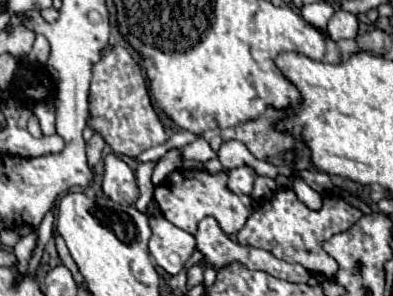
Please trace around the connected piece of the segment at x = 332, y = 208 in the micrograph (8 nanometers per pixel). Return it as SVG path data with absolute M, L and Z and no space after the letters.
M280 188L280 190L276 190L276 194L270 200L262 202L256 208L256 212L246 220L244 228L238 232L238 242L244 244L244 246L254 246L254 248L268 250L280 260L302 264L306 270L310 270L314 274L316 272L324 274L326 278L332 280L334 278L334 270L338 270L338 264L334 262L334 258L330 258L322 250L322 242L332 238L338 232L348 230L354 222L358 222L360 216L362 216L360 210L352 208L350 204L346 204L336 194L326 194L322 210L314 212L314 210L306 208L296 198L294 190Z

